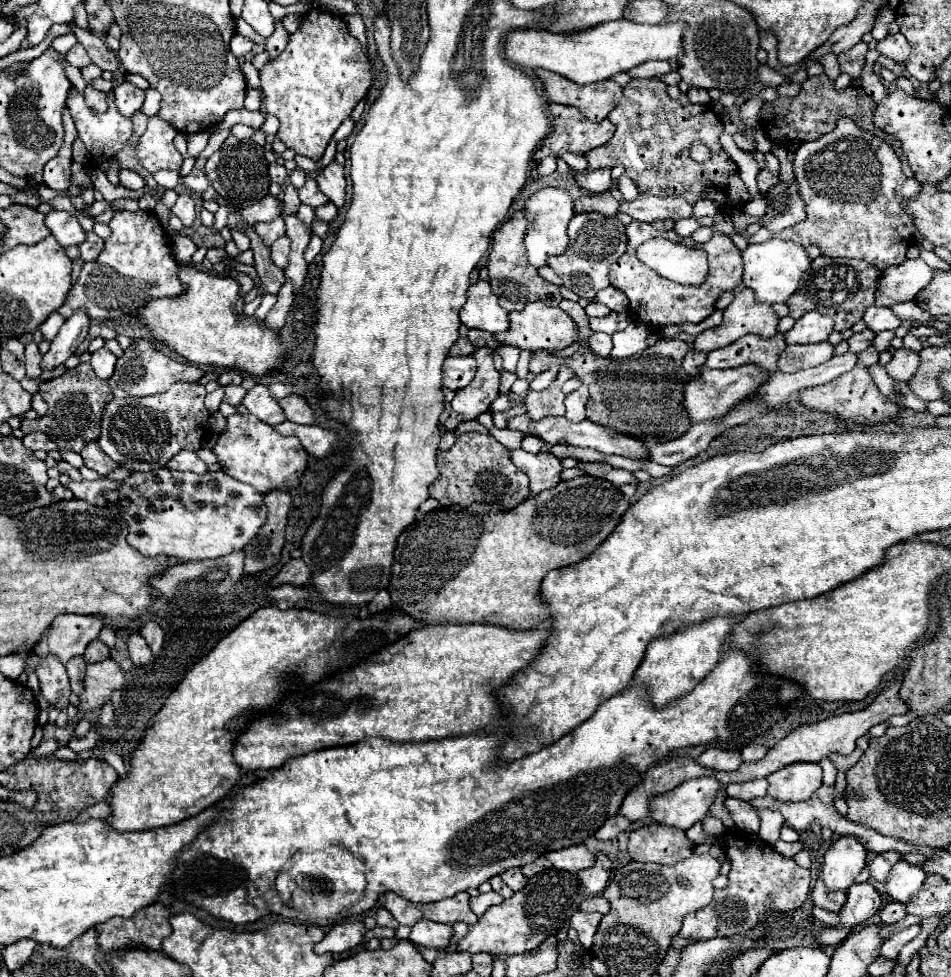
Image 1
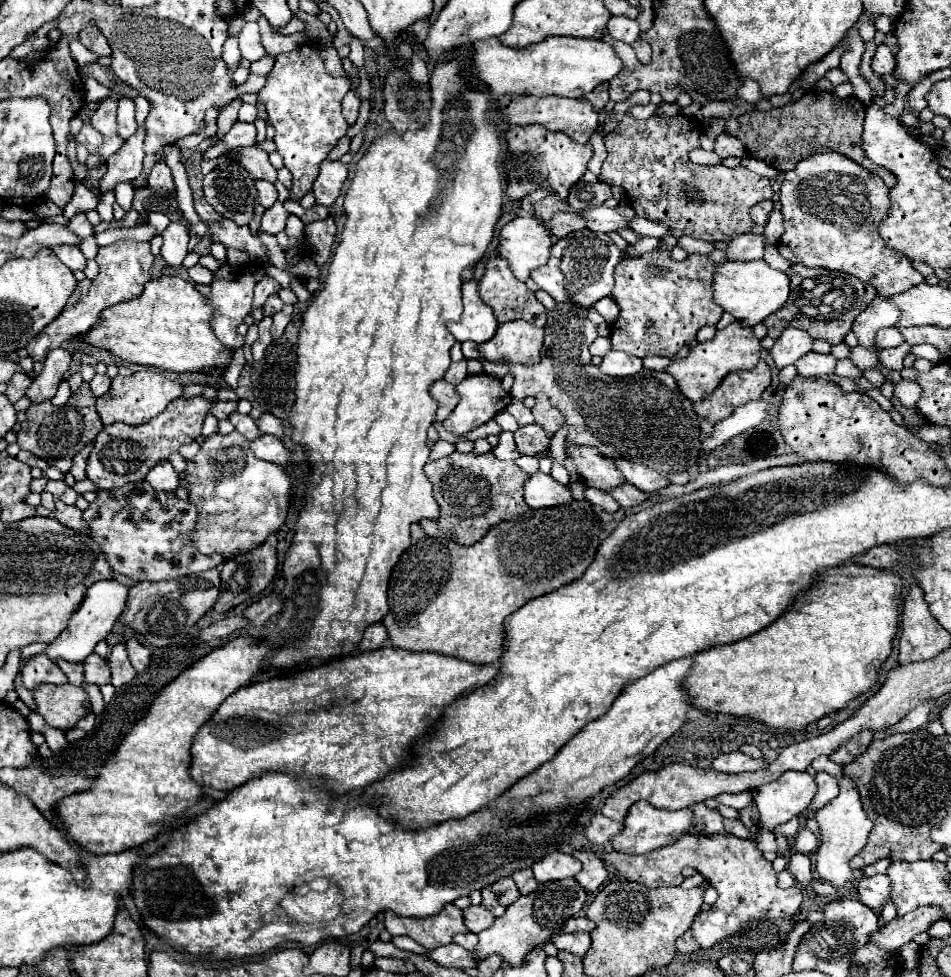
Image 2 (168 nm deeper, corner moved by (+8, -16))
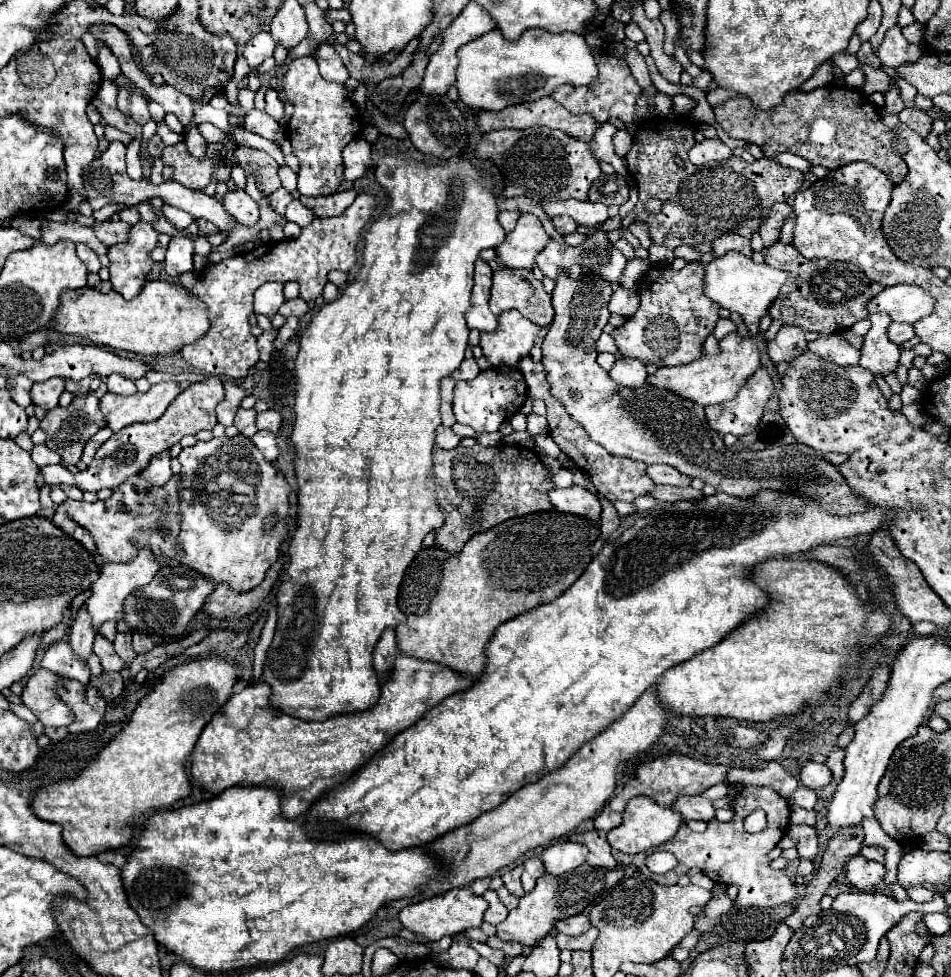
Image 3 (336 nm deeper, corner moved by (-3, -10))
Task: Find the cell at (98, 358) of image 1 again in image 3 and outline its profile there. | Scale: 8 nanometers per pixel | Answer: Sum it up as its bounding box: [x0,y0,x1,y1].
[107,374,137,394]

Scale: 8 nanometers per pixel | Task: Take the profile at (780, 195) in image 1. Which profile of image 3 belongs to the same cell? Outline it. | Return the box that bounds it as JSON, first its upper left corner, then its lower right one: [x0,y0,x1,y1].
[713,234,753,256]

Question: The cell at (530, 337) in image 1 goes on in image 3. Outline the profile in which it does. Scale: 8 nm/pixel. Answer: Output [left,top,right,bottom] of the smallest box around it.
[481,310,541,368]

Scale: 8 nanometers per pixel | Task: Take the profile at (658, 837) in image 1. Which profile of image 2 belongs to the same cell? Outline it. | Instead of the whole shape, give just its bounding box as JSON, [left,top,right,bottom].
[602,804,804,948]

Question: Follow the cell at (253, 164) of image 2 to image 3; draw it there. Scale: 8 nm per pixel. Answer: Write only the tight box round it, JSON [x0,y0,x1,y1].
[279,164,297,192]

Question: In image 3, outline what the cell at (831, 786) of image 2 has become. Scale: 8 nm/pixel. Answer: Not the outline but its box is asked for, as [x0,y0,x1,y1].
[827,750,845,778]

